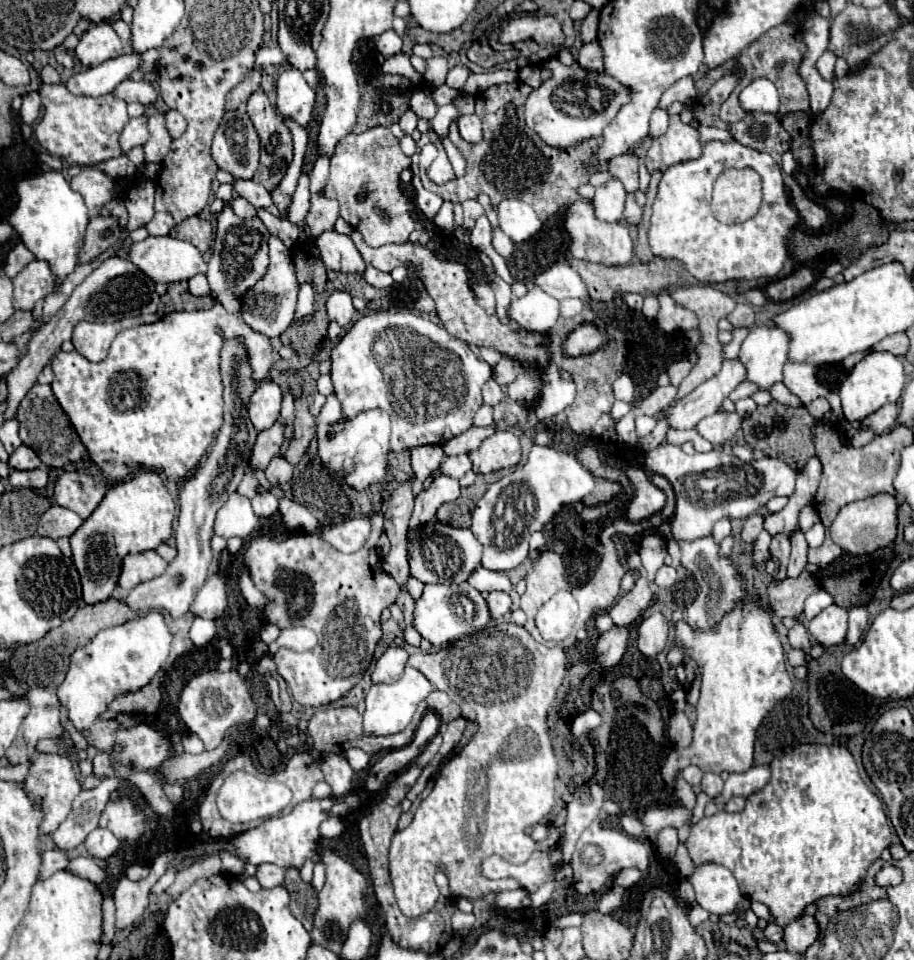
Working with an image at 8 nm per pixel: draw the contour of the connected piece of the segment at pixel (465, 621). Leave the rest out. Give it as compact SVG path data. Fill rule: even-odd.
M463 582L461 586L427 584L423 590L423 596L415 604L415 628L423 638L427 638L437 648L449 646L467 634L479 632L489 622L491 622L491 616L489 616L485 598L481 596L479 590L475 590L467 582Z

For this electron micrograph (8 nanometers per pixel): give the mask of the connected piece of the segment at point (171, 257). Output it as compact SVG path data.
M149 236L147 240L133 244L129 258L133 260L133 264L139 270L149 274L149 278L153 278L153 282L161 282L161 284L183 282L183 280L193 278L195 274L207 272L207 262L203 260L203 254L191 242L171 238L171 236Z

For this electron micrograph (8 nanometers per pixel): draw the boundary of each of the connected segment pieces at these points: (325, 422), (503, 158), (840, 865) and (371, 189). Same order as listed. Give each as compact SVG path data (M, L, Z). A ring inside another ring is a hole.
M335 394L327 396L327 402L317 416L317 454L321 464L335 474L337 480L343 480L353 490L365 490L371 484L383 482L387 476L387 460L391 454L389 444L389 414L385 410L365 410L359 412L353 420L341 420L341 402Z
M515 80L489 86L485 92L475 94L475 114L483 120L485 138L481 144L469 146L459 136L457 128L451 128L449 138L467 160L467 170L465 176L453 178L451 182L435 188L435 192L439 192L443 200L451 200L457 204L465 202L467 198L487 194L491 198L491 206L495 208L501 200L515 198L533 206L541 220L551 218L563 206L571 206L573 202L583 200L577 190L589 182L591 174L601 170L599 164L591 162L591 156L601 146L601 138L569 150L557 150L547 146L533 130L525 126L523 120L523 104L531 92L531 86Z
M801 744L797 746L795 750L791 750L789 754L781 756L781 758L775 758L771 764L771 780L757 792L753 792L749 798L747 798L747 804L741 812L737 814L729 814L725 810L719 810L717 814L713 814L711 818L703 818L701 822L697 822L693 828L691 828L691 834L685 842L687 850L689 850L689 856L693 860L693 864L701 864L701 862L715 862L715 864L721 864L725 868L729 868L733 872L733 876L737 878L739 882L739 888L741 888L741 894L749 900L757 900L757 902L763 902L765 906L769 906L769 910L773 912L775 916L775 922L779 926L787 926L789 922L793 922L795 918L799 918L803 914L803 908L807 904L815 904L819 898L823 896L851 896L859 890L861 882L865 880L865 872L867 868L881 856L881 852L885 848L891 846L891 832L889 832L889 826L887 826L887 816L885 816L885 806L883 802L867 788L867 784L861 780L859 776L859 770L857 770L857 764L851 756L851 752L845 748L845 746L819 746L819 744Z
M375 126L373 130L365 130L361 134L349 134L337 146L335 156L331 158L331 176L325 188L325 196L339 202L339 216L345 218L355 230L359 230L369 246L385 246L389 242L401 244L409 240L409 234L415 228L415 206L399 186L399 176L409 166L411 158L401 152L399 140L385 126ZM375 200L381 202L381 210L389 214L389 220L377 214Z

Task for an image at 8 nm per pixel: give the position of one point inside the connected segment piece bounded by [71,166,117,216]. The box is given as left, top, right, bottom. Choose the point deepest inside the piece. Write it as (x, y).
(96, 187)

